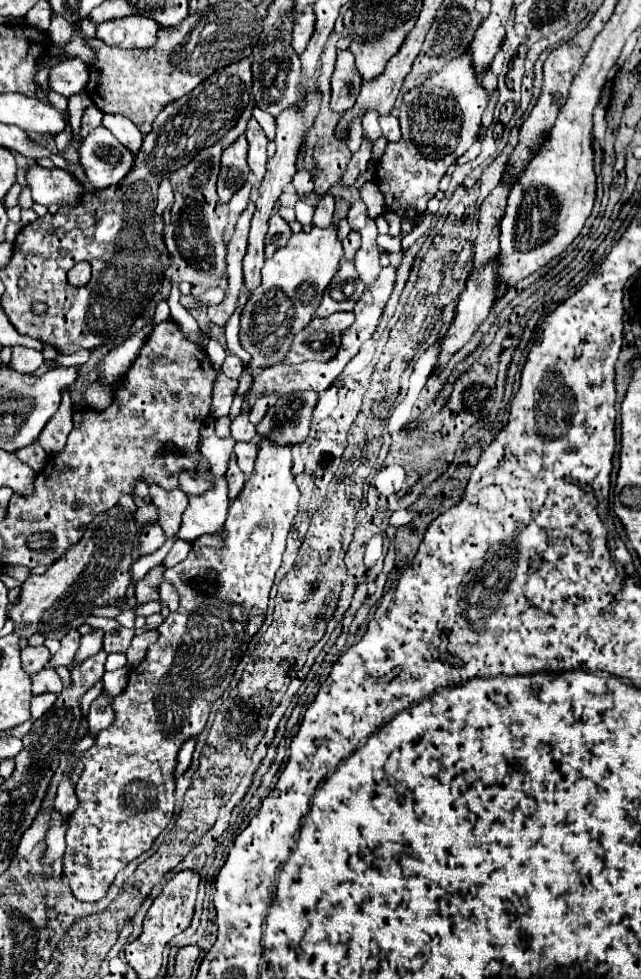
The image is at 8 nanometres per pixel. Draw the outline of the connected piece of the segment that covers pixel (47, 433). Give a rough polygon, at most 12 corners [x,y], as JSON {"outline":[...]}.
{"outline":[[70,393],[48,421],[38,443],[54,457],[72,431]]}

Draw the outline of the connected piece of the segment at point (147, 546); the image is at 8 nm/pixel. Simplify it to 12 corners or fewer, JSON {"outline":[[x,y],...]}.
{"outline":[[146,523],[138,533],[140,555],[160,549],[166,535],[158,523]]}

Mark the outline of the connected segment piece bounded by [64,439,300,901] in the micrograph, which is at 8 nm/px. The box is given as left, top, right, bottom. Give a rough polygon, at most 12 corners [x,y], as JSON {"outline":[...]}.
{"outline":[[264,439],[82,753],[64,879],[102,899],[266,619],[300,491]]}

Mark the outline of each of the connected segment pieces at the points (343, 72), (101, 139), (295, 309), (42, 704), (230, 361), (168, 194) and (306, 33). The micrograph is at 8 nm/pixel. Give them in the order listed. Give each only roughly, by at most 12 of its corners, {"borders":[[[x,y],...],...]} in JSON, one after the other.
{"borders":[[[338,51],[330,109],[352,109],[362,81],[352,53]],[[106,127],[78,155],[94,189],[118,185],[134,163]],[[336,227],[290,237],[242,311],[250,371],[286,359],[344,249]],[[42,693],[32,699],[32,719],[40,717],[54,705],[54,693]],[[228,355],[222,373],[238,379],[244,371],[242,359]],[[168,177],[158,188],[156,213],[169,209],[174,201],[174,190]],[[312,9],[296,15],[292,47],[304,53],[314,33]]]}

